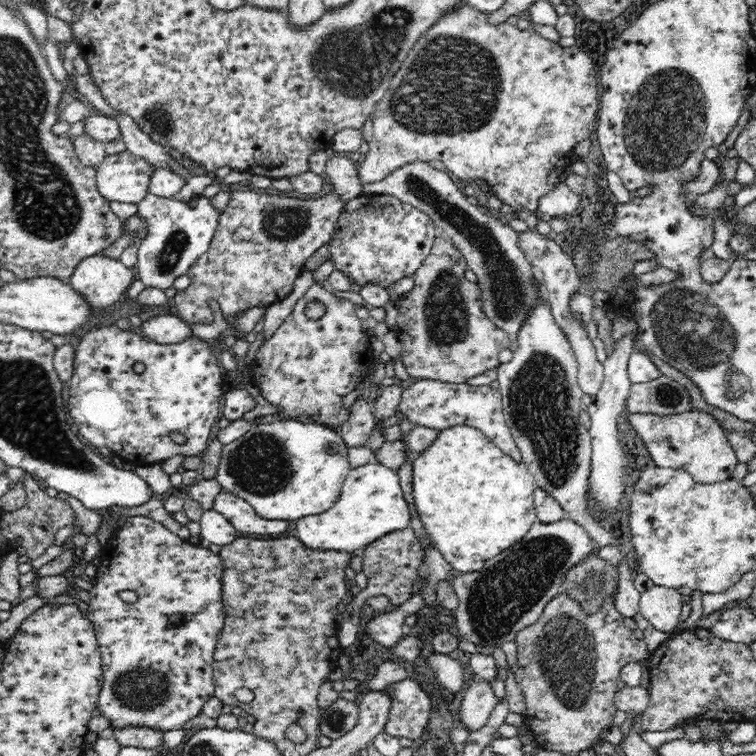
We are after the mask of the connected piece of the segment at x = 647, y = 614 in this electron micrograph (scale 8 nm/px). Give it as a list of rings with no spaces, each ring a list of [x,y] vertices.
[[[654,585],[641,593],[639,611],[655,630],[670,633],[681,622],[682,603],[676,588]]]

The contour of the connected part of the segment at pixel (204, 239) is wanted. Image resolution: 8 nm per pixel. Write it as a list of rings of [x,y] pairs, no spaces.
[[[148,194],[137,204],[137,214],[146,219],[147,235],[139,242],[138,278],[150,288],[166,290],[178,276],[188,274],[190,266],[209,248],[218,226],[221,210],[210,204],[210,199],[197,196],[188,202]]]

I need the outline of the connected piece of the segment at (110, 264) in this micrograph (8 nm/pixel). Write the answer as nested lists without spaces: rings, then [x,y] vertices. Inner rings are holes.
[[[96,254],[82,260],[68,282],[95,310],[95,316],[100,316],[123,300],[122,295],[134,282],[134,272],[118,259]]]

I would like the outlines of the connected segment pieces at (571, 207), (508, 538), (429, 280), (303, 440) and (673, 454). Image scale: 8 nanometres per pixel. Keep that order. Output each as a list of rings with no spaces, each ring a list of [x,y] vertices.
[[[558,183],[554,190],[540,197],[536,213],[544,218],[570,216],[578,208],[581,195],[576,194],[566,183]]]
[[[456,425],[440,431],[434,443],[414,461],[413,500],[416,510],[436,548],[459,574],[481,570],[486,560],[526,536],[530,526],[538,521],[532,496],[536,488],[534,478],[523,461],[506,456],[480,430],[471,426]]]
[[[438,235],[434,239],[430,254],[411,276],[414,280],[413,289],[398,300],[399,313],[394,329],[403,346],[402,362],[409,376],[452,384],[465,383],[473,376],[498,367],[501,364],[498,361],[498,354],[510,348],[510,339],[506,331],[494,326],[494,322],[484,313],[482,291],[478,288],[477,282],[466,279],[466,269],[466,259],[451,239]]]
[[[291,419],[254,425],[247,434],[224,446],[216,474],[223,491],[241,497],[268,520],[295,520],[326,512],[336,503],[346,476],[351,472],[348,447],[342,436],[324,425]]]
[[[691,409],[671,415],[630,413],[627,418],[660,468],[686,471],[698,484],[727,480],[736,469],[738,460],[728,443],[726,430],[706,412]]]

